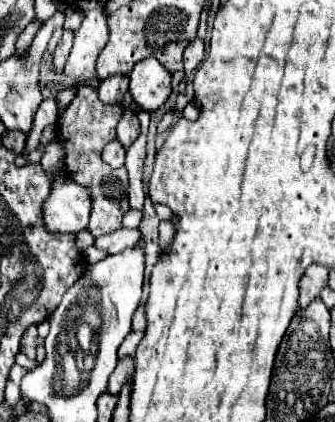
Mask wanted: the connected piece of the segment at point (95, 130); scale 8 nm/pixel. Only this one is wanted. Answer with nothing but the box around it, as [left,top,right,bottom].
[58,85,130,237]

